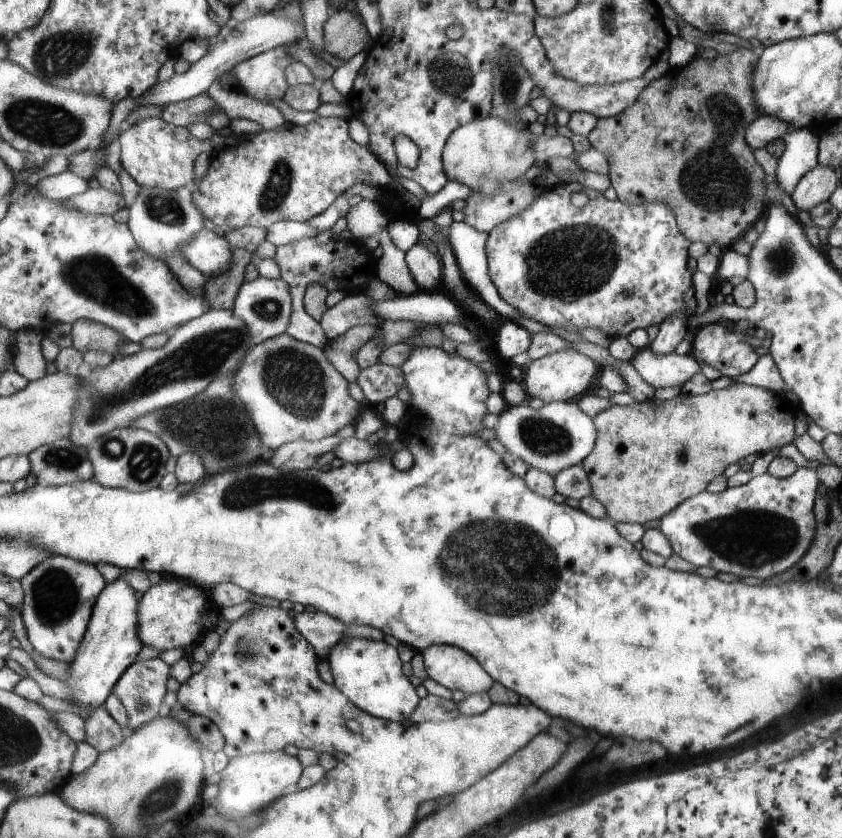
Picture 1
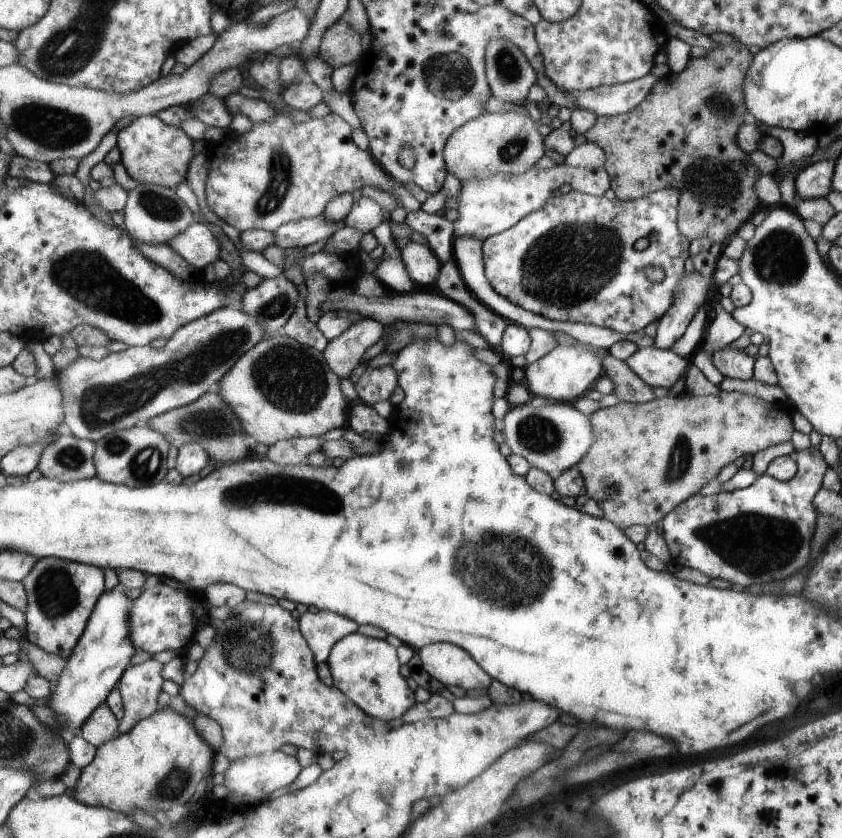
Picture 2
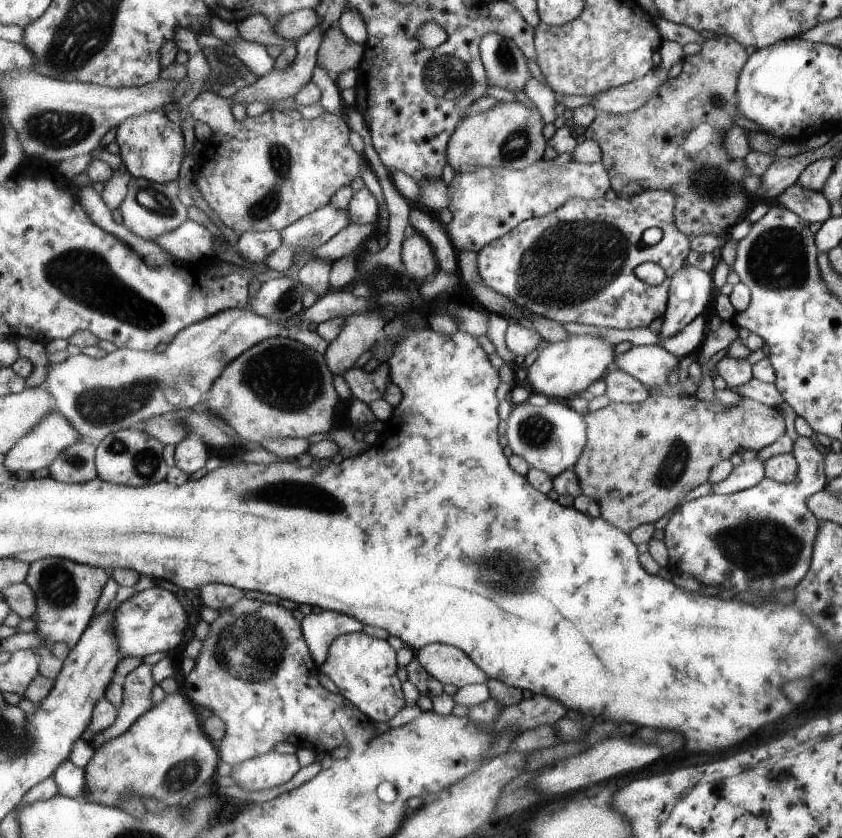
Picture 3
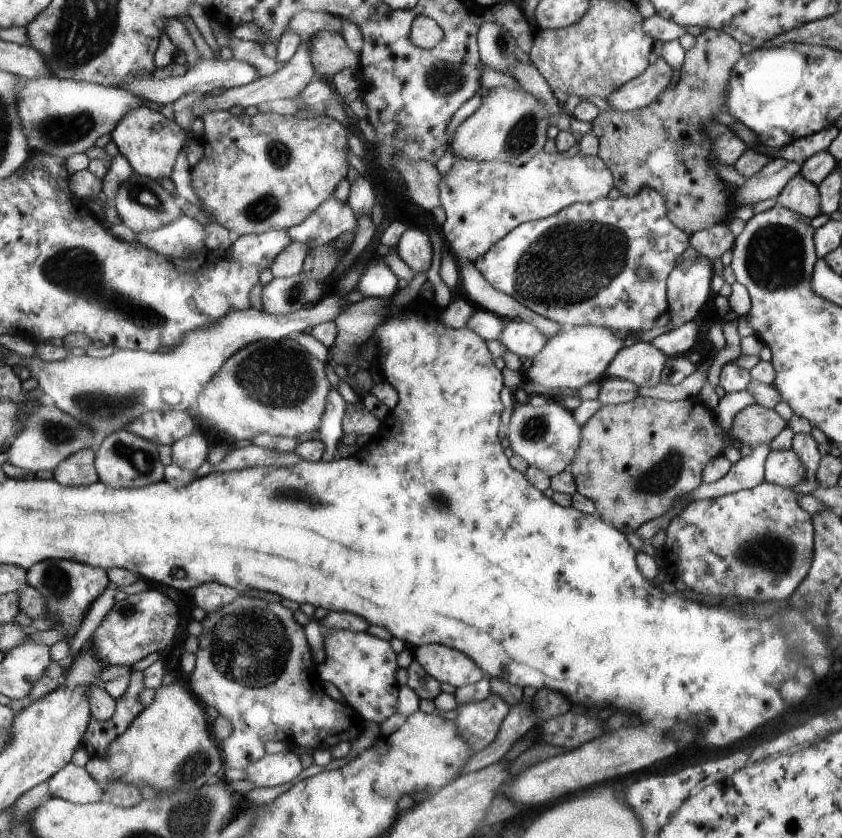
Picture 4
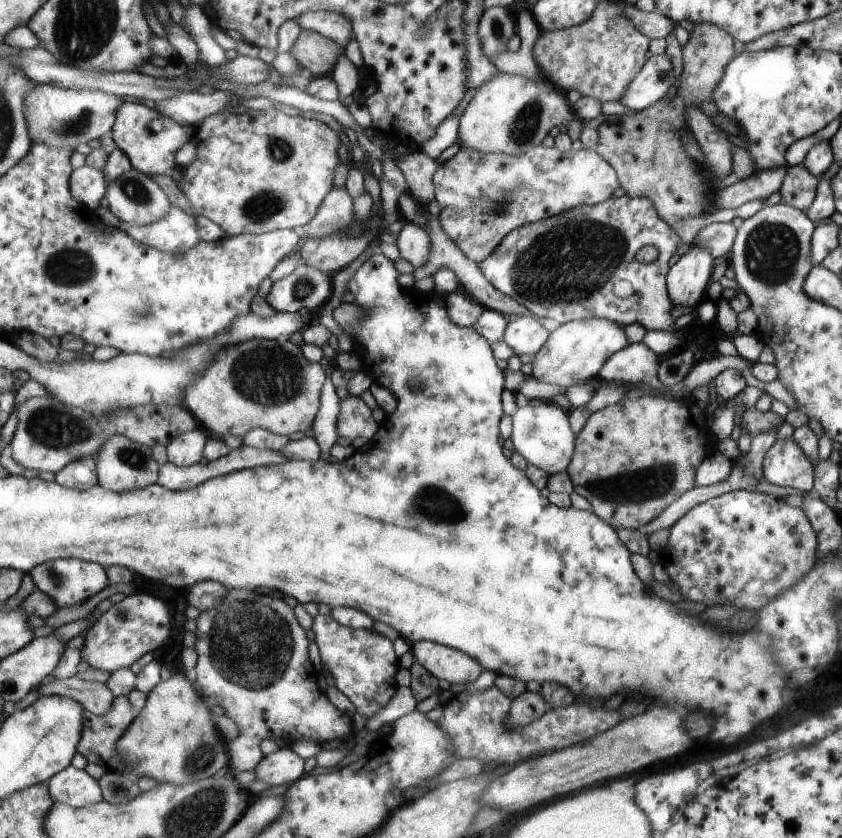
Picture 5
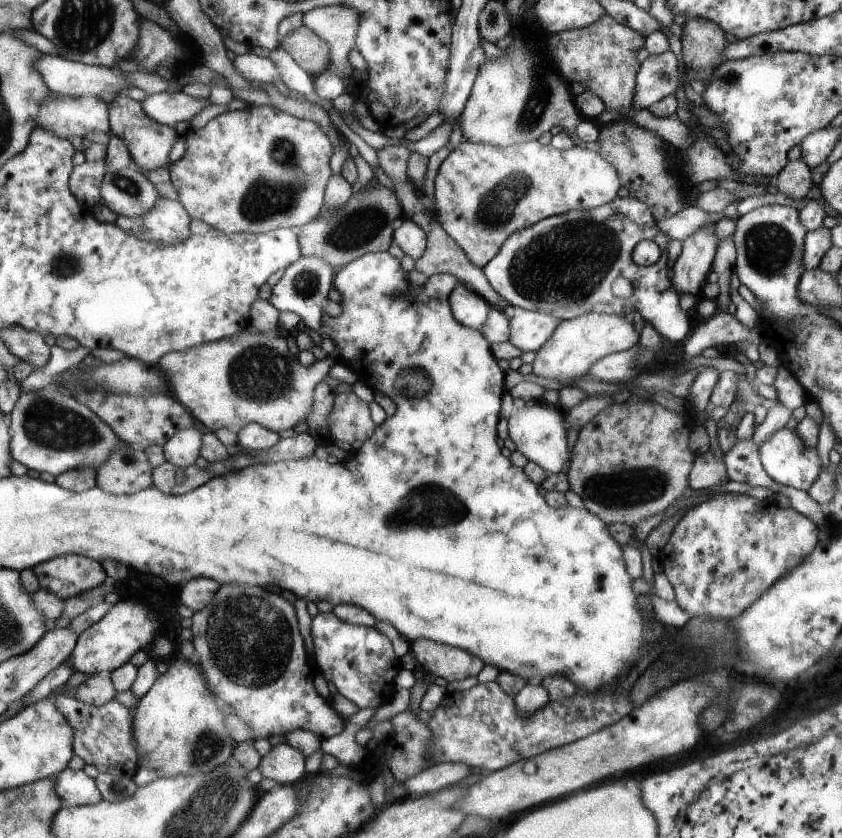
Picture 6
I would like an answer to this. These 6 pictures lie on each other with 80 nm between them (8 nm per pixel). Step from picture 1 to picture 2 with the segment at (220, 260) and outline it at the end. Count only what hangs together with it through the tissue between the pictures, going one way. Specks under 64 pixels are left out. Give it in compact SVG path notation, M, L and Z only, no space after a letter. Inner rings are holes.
M203 223L191 225L183 234L170 241L169 245L198 270L222 259L219 238L213 237L209 226Z

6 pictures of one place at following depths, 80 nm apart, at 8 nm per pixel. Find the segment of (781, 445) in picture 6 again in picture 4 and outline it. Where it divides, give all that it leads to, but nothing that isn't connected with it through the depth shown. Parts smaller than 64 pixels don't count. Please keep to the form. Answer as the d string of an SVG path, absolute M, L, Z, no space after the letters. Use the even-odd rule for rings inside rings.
M769 451L764 462L764 480L792 487L804 477L804 466L795 451Z

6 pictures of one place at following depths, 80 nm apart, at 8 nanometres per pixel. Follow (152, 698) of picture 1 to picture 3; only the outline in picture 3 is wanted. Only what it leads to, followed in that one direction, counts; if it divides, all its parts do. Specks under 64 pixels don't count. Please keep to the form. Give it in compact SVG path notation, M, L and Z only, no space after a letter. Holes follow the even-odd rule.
M141 663L135 667L126 677L124 682L124 703L118 710L117 720L100 732L91 744L99 748L125 734L146 712L153 707L151 692L158 682L154 679L153 665Z

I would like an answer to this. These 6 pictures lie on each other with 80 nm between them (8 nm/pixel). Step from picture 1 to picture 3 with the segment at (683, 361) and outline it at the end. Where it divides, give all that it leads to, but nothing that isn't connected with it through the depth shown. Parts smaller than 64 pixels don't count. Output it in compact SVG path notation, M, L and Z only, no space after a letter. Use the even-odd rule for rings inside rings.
M633 345L627 352L613 360L623 372L647 388L661 388L677 369L680 359L661 345Z

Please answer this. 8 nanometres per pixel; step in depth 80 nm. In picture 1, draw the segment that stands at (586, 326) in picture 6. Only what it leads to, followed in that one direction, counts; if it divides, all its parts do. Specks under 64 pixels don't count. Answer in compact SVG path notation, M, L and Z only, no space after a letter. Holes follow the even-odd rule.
M573 349L561 350L532 360L523 370L517 373L521 385L526 392L527 400L539 398L544 404L555 400L573 400L587 392L591 376L595 374L595 364L588 356Z

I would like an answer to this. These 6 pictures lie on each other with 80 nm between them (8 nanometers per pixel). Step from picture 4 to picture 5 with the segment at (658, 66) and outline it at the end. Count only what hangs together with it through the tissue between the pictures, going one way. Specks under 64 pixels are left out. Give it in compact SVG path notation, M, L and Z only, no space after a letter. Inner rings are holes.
M665 53L647 56L641 70L627 83L619 102L628 111L647 109L649 105L665 97L676 80L670 58Z

